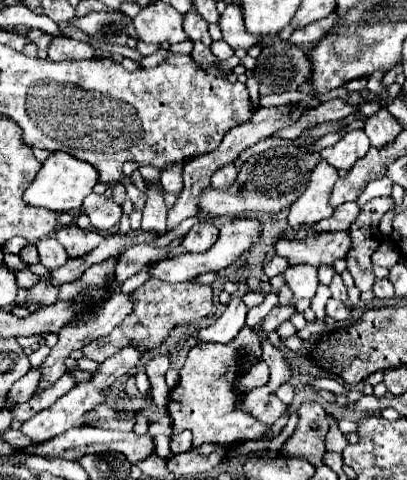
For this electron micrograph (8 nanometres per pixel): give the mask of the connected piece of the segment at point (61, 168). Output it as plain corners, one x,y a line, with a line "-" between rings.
55,151
47,157
47,161
43,163
43,167
37,173
35,181
27,187
25,201
29,205
45,207
45,209
51,209
51,211
57,211
57,213
81,209
83,199
93,191
97,181
99,181
99,175
97,175
97,169
93,165
89,165
85,161
79,161
69,153

